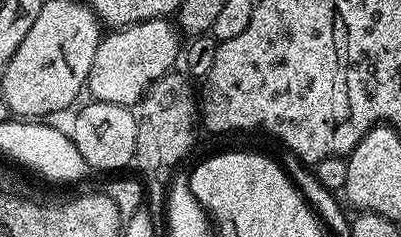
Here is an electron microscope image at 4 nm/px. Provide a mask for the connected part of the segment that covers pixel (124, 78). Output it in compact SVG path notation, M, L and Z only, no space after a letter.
M168 18L147 20L109 31L100 41L98 54L94 54L94 66L90 66L86 85L87 95L92 95L89 97L93 101L139 105L152 84L177 67L176 60L178 64L182 52L180 40L182 36L177 25Z

